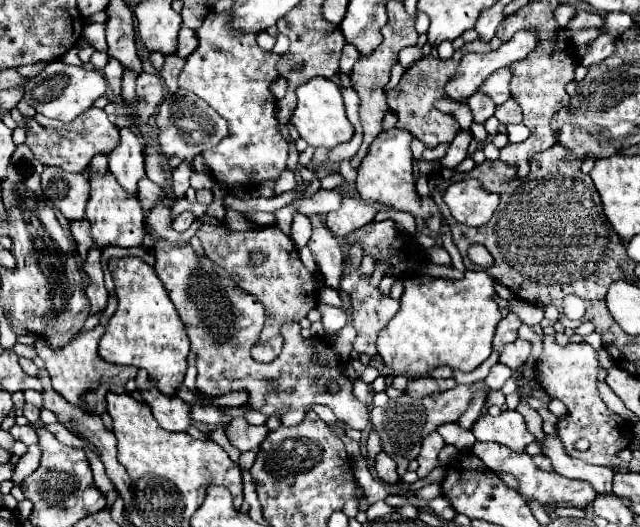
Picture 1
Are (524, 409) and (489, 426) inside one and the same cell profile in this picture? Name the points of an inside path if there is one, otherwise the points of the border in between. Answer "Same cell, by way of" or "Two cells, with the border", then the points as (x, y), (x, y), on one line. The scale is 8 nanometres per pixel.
Two cells, with the border (517, 410), (523, 416), (524, 422), (526, 423), (529, 433), (532, 433), (536, 437), (536, 440)

